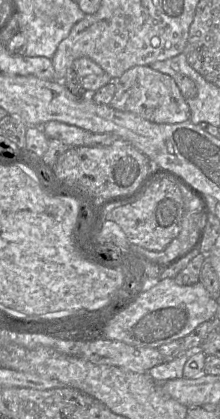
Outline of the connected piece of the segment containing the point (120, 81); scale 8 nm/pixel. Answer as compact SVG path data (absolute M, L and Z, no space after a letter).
M135 66L114 79L116 93L109 104L112 108L131 112L158 124L176 124L190 120L190 108L179 87L169 75L149 66Z

